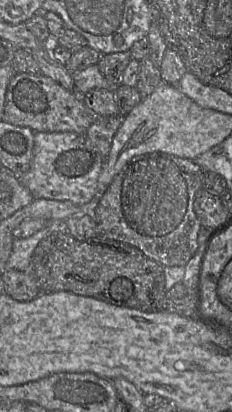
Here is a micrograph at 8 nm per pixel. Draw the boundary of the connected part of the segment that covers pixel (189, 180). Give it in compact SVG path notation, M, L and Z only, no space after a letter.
M149 152L133 157L122 170L114 177L113 181L103 194L98 202L93 216L97 225L97 235L126 243L128 245L138 248L150 259L156 261L163 267L165 266L185 266L195 254L198 249L198 234L201 228L201 222L194 211L194 200L197 192L204 187L205 171L193 160L187 158L180 158L165 152Z

